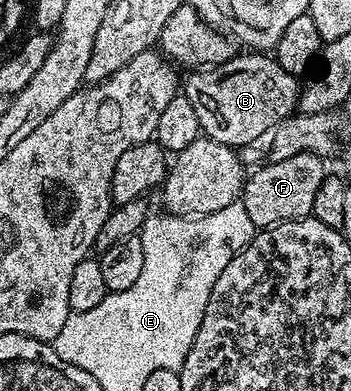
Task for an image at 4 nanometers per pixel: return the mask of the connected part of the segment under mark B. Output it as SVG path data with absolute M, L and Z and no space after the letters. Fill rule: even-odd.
M240 53L221 65L198 68L183 81L183 96L194 108L202 134L215 143L234 147L251 143L267 127L294 116L299 105L299 81L294 74L283 71L272 56Z

